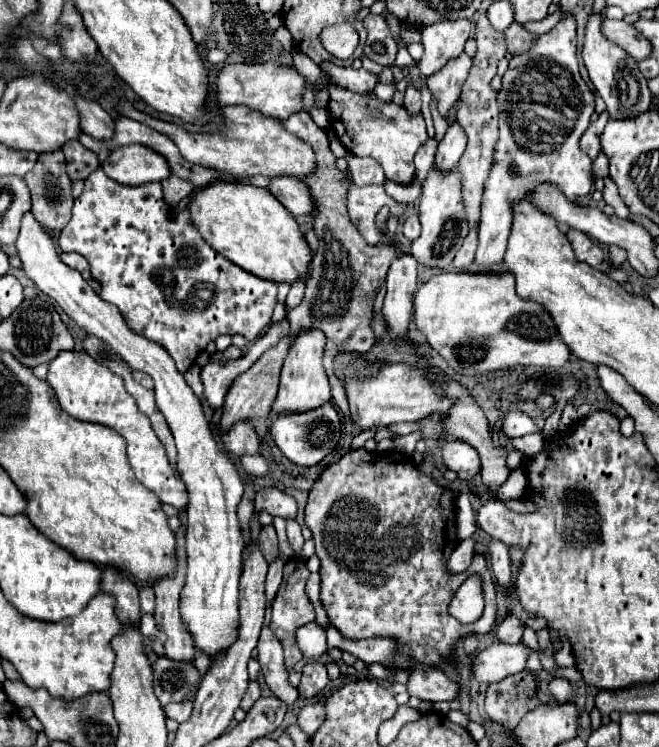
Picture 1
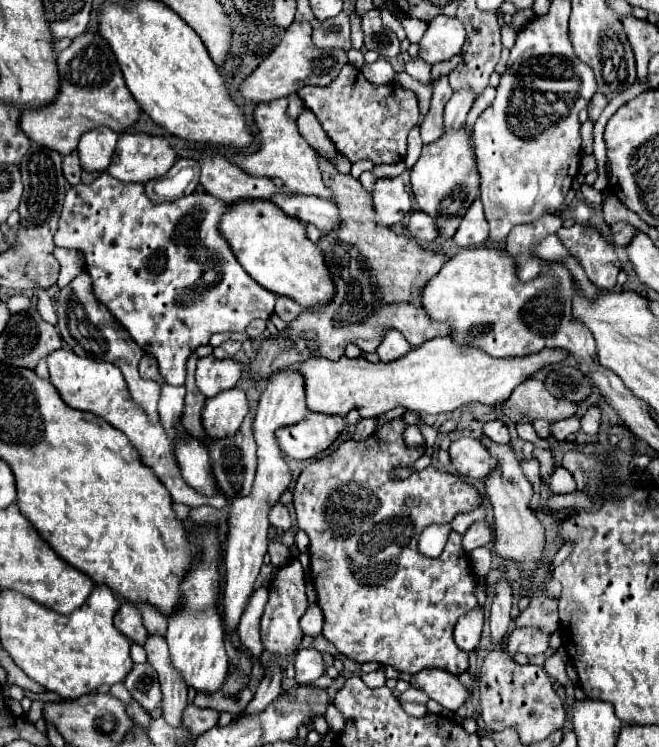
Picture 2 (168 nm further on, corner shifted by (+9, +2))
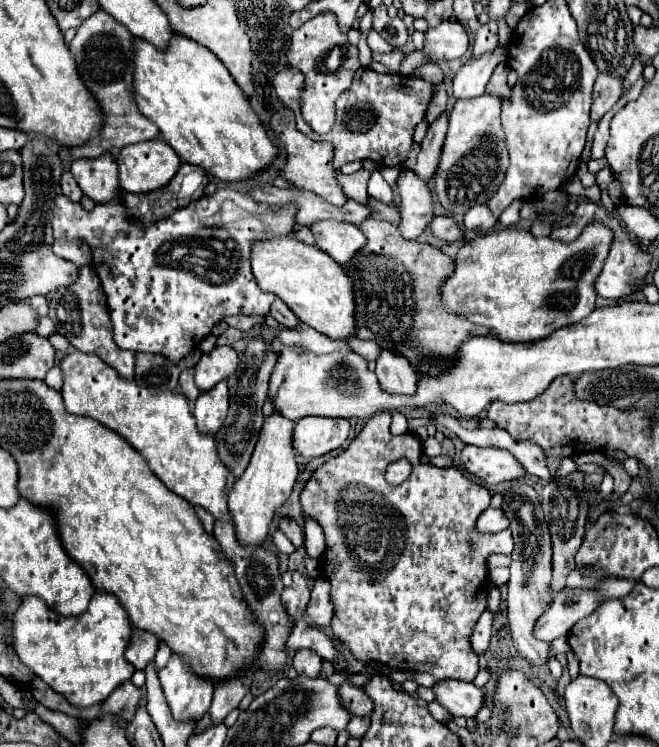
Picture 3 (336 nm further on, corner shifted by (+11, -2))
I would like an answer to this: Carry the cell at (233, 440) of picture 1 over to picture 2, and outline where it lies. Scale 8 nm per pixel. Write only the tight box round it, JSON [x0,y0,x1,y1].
[202,389,248,437]

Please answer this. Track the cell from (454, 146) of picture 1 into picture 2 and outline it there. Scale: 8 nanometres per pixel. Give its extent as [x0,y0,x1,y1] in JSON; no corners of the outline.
[444,91,474,133]

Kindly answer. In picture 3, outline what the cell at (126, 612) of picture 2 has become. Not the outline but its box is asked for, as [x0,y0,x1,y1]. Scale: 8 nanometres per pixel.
[126,629,158,671]

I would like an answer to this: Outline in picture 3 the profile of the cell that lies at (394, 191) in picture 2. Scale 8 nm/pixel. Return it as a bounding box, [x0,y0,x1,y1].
[398,169,434,239]

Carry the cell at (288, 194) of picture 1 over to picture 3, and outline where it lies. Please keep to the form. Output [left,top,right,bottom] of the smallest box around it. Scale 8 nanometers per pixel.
[312,221,364,267]

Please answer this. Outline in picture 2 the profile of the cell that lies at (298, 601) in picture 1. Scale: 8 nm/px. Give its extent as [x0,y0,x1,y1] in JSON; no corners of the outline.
[262,559,308,657]

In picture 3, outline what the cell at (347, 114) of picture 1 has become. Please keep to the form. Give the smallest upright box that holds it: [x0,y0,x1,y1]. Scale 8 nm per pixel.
[272,67,434,167]

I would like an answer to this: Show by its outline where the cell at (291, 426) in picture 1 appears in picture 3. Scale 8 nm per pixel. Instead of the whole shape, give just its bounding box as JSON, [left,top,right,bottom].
[294,417,350,457]

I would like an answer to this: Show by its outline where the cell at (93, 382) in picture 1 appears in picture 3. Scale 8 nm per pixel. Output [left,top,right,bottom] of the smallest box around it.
[60,351,236,521]

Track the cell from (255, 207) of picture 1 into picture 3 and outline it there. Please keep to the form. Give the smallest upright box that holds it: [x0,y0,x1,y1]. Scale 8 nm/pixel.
[252,233,356,339]

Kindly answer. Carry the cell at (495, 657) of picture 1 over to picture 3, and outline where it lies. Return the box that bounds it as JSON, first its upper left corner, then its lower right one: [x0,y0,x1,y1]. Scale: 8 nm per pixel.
[534,579,634,641]

